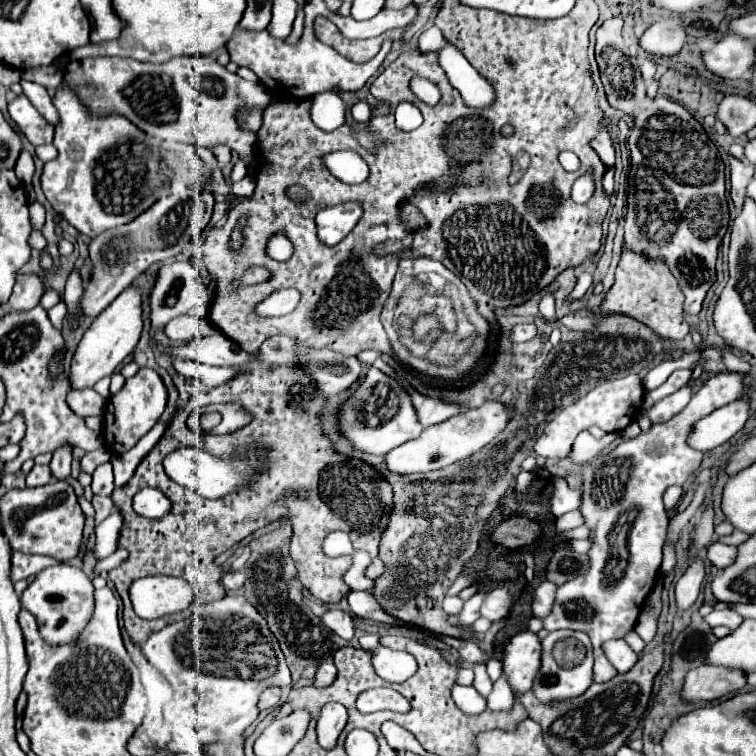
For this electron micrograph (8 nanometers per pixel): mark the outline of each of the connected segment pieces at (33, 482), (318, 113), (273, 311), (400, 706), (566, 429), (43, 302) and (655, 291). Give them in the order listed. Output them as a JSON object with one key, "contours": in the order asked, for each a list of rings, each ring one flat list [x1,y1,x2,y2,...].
{"contours":[[[34,464,34,468,30,470,30,474,26,476,26,486,30,488,36,488,36,486,44,486,52,480,50,476,50,468,48,466,40,466,40,464]],[[336,92,316,94,312,106,312,118,318,128,332,132,346,122,346,104]],[[292,288,290,290,278,290,268,300,260,302,256,310,260,316,284,316,298,306,298,300,300,300,298,290,292,290]],[[374,688,374,690,364,692,362,698,356,702,356,706,362,714,384,710,384,708,390,708,390,710,400,713,410,710,408,700,396,690,388,690,388,688]],[[634,374,626,378,618,378,612,382,602,382,598,384,592,392,588,392,584,398,576,400,572,406,562,408,560,414,546,426,544,434,536,440,534,452,544,458,566,458,570,454,570,446,574,438,582,432,588,430,590,426,602,426,604,432,620,432,624,430,630,422,634,422,642,410,642,380]],[[46,288,44,294,42,294,42,298,40,298,40,306,48,310,48,308,52,308,58,302,60,302,60,294,54,288]],[[624,248,618,268,615,271,614,284,608,290,606,298,602,300,600,314,622,314,630,316,650,330,654,330,662,338,682,340,688,334,688,324,682,322,682,290,678,288,676,278,672,276,670,268,666,268,664,260,634,254,632,250]]]}

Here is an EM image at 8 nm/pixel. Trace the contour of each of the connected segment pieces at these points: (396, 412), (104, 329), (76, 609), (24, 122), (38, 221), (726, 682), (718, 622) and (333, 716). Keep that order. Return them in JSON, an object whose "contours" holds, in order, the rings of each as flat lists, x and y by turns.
{"contours":[[[370,368,366,380,360,382,354,396,342,406,340,426,354,448,368,454,386,454,398,444,420,436,420,432,424,430,424,426,418,422,410,394,394,378,386,376,378,368]],[[130,286,102,314,98,314,96,320,92,322,92,326,84,332,84,336,72,356,72,362,70,362,70,372,68,372,70,388,74,388,74,390,92,388,100,378,110,376,118,368,118,364,122,364,122,360,138,344,142,326,144,324,142,324,140,292,134,286]],[[62,562,36,574,34,582,28,584,28,588,22,592,20,602,22,608,26,608,38,620,38,630,46,644,72,644,80,638,82,628,86,626,86,622,90,622,90,616,94,612,94,586,80,568]],[[24,94,8,102,8,114,34,146,50,144,54,140,54,126,46,122,46,118,32,106,32,102]],[[40,202,30,204,30,222,32,222,32,228,36,230,44,226,44,206]],[[702,664,688,672,682,698,688,702,718,700,726,694,736,694,746,686,746,672,736,668,722,668,714,664]],[[714,610,712,614,706,616,706,622,712,628,714,626,728,626,730,630,736,630,744,622,744,618,738,616,738,612,734,612,734,610]],[[326,704,322,708,316,730,318,730,318,744,324,750,330,750,336,746,338,736,346,726,346,720,348,720,348,714,342,704]]]}

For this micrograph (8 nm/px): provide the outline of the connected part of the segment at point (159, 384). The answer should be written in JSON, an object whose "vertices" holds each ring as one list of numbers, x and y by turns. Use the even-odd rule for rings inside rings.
{"vertices":[[140,368,134,378,128,378,124,388,108,400,108,412,104,416,104,446,110,452,126,452,150,430,166,408,166,388,156,370]]}

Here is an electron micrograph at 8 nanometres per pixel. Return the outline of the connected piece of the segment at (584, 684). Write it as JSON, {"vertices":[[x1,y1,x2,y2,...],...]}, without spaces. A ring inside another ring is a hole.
{"vertices":[[558,630,548,634,542,640,544,652,542,652,542,670,534,682,534,692,542,702,552,702,552,700,564,700,564,698,574,698,584,694,594,678,592,678,592,666,594,666,594,658,592,658,592,648,590,648,590,640,586,634,582,632,572,632,572,630],[564,638,576,638,586,646,586,658,582,660,582,664,574,666,574,668,560,668,552,656,552,648,558,640]]}

